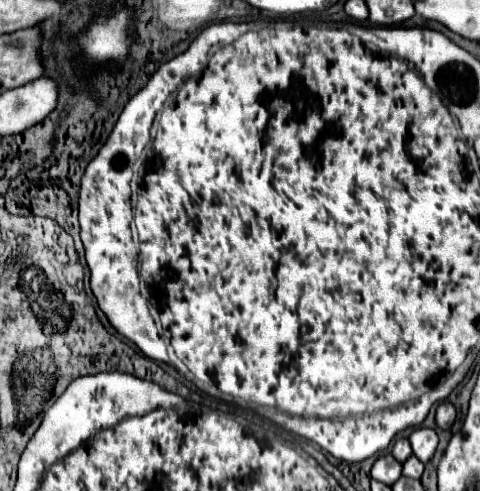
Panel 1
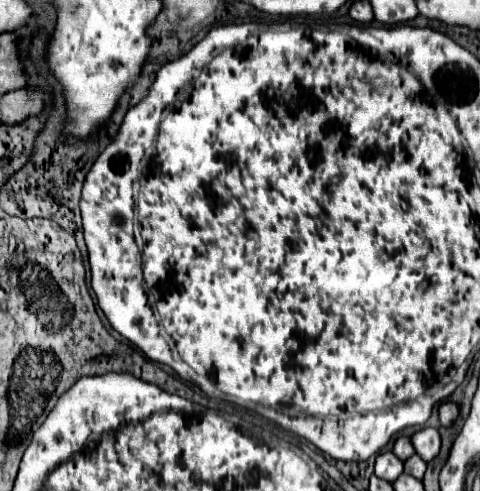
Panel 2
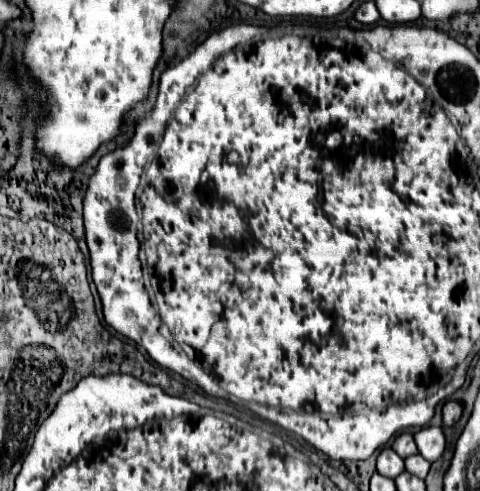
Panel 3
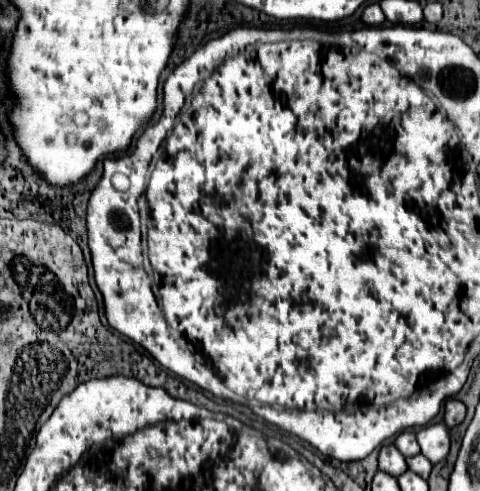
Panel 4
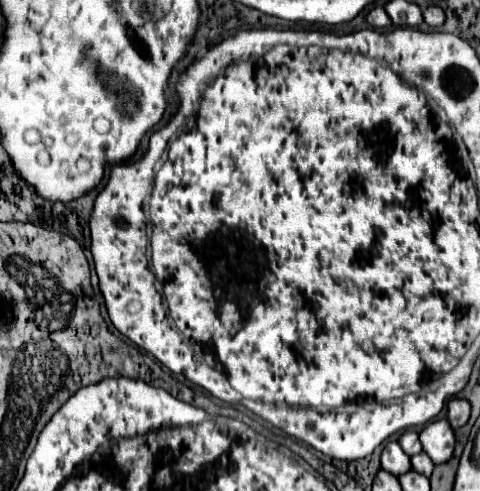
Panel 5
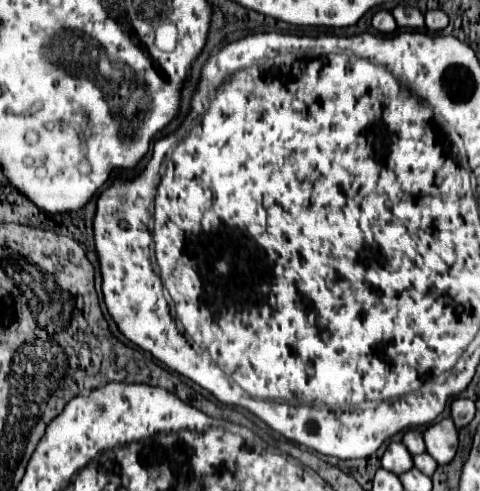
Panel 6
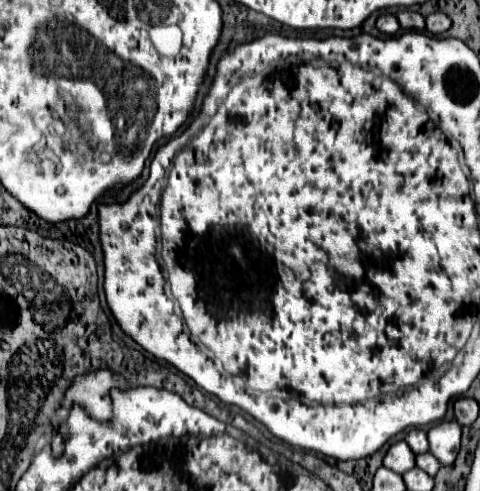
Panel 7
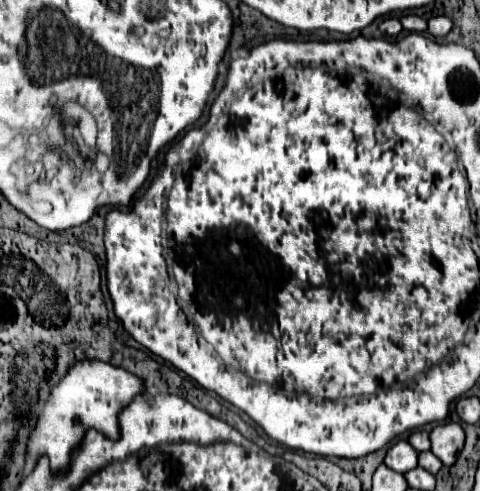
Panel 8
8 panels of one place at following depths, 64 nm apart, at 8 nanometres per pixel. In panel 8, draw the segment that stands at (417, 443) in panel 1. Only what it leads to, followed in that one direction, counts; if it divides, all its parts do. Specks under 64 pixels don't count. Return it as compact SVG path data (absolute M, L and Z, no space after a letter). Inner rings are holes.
M440 424L430 432L432 452L442 460L444 466L452 466L458 458L458 454L464 448L464 430L460 424Z

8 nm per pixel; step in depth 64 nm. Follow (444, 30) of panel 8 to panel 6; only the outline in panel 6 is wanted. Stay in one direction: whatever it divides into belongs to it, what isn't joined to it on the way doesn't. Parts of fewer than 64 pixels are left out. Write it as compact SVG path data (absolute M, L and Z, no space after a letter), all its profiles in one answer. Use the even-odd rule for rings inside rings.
M432 10L432 12L426 12L424 14L426 18L426 28L432 30L432 32L438 32L438 30L444 30L448 26L448 16L442 12L442 10Z

